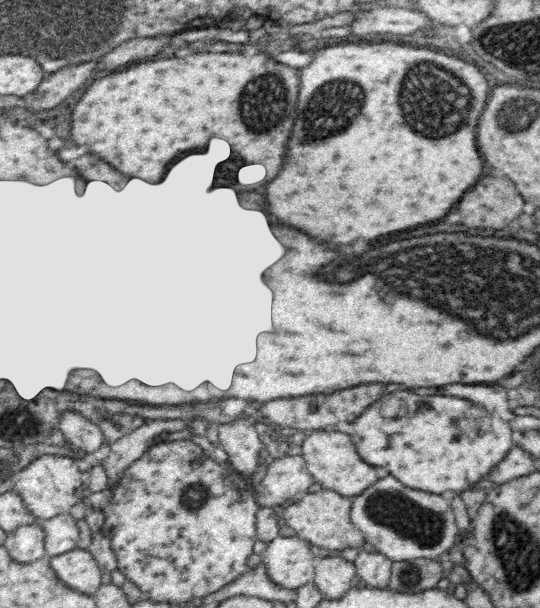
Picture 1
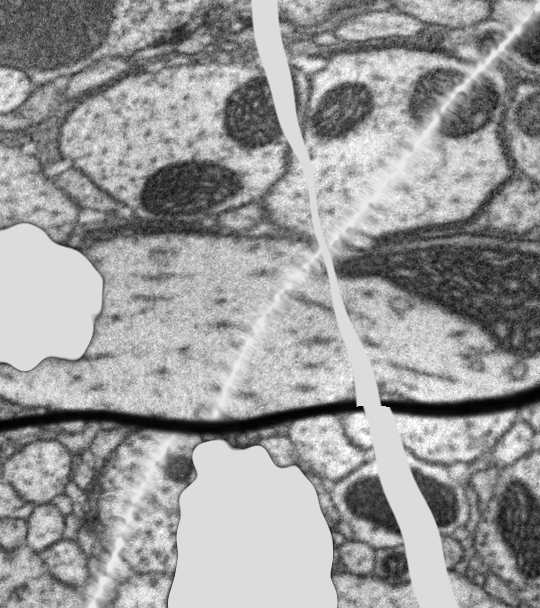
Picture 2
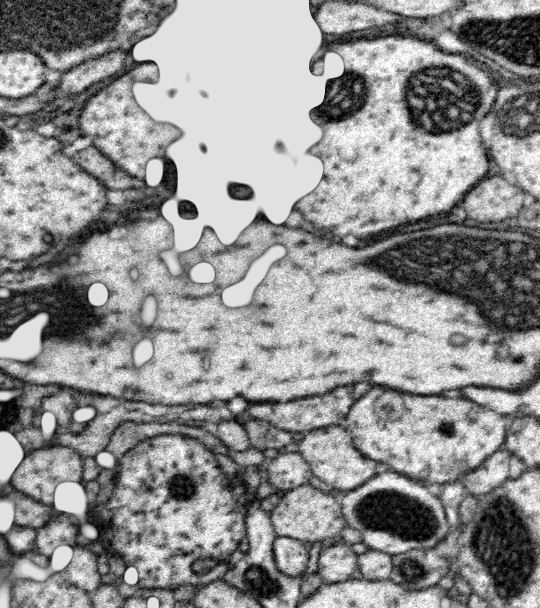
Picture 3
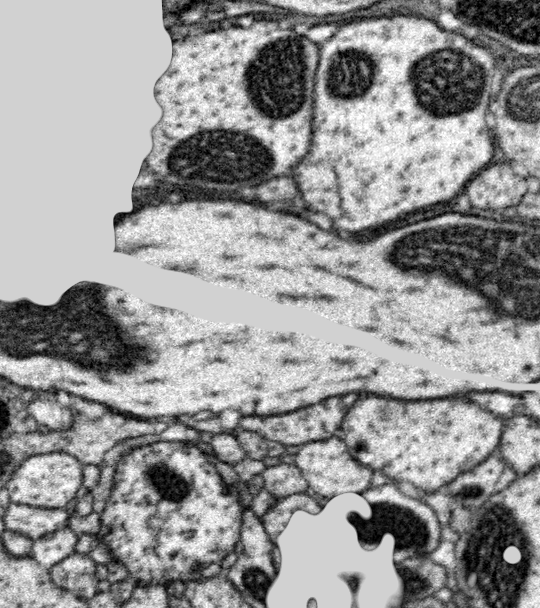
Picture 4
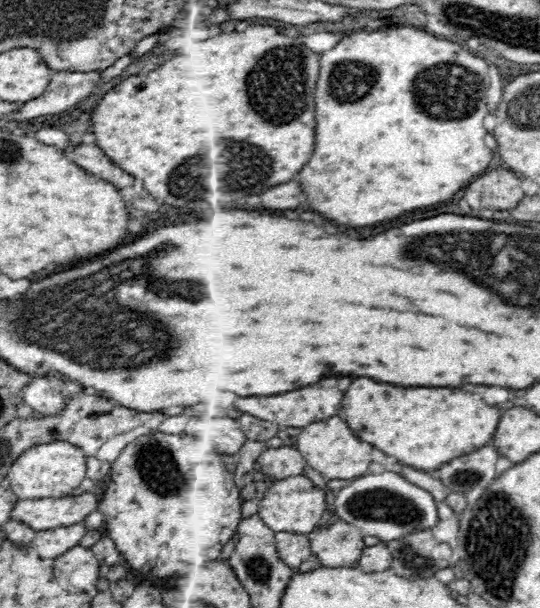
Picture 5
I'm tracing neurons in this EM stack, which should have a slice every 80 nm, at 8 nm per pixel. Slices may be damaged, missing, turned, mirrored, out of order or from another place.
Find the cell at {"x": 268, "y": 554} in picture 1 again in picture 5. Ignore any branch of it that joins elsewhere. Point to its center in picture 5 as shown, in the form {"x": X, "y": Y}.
{"x": 293, "y": 548}

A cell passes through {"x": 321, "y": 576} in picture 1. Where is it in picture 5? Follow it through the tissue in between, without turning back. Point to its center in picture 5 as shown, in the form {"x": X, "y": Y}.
{"x": 339, "y": 544}

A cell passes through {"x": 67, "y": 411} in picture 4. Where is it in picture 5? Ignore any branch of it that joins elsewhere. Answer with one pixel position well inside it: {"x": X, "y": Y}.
{"x": 39, "y": 395}

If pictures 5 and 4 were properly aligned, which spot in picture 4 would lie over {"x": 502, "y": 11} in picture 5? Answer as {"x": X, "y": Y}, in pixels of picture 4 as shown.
{"x": 506, "y": 0}

